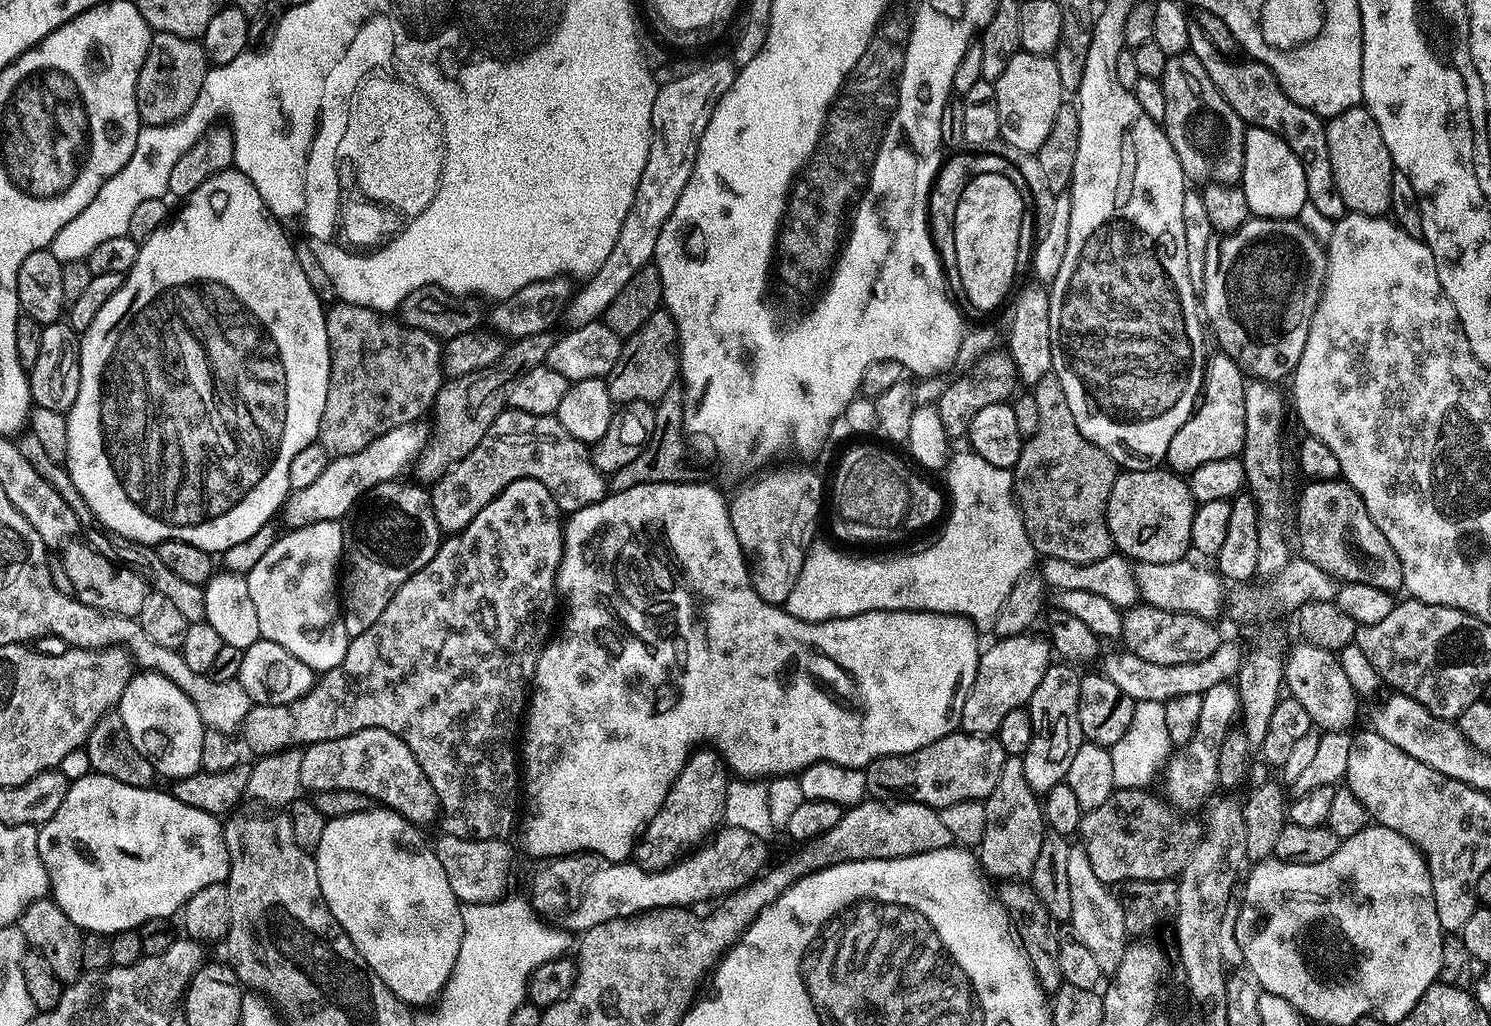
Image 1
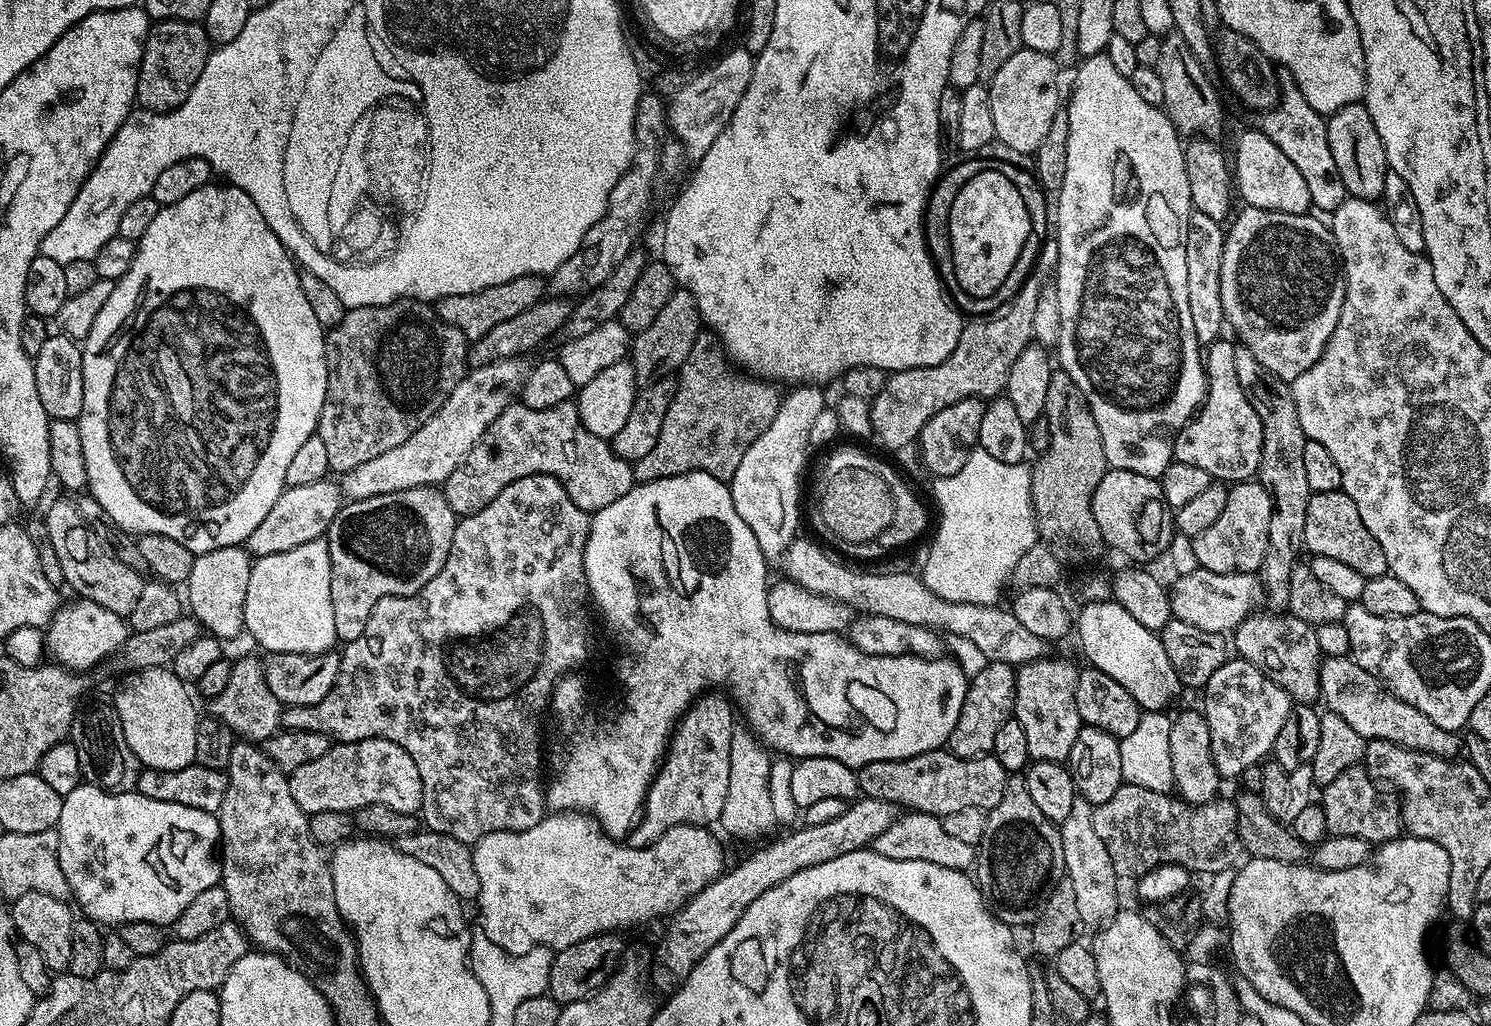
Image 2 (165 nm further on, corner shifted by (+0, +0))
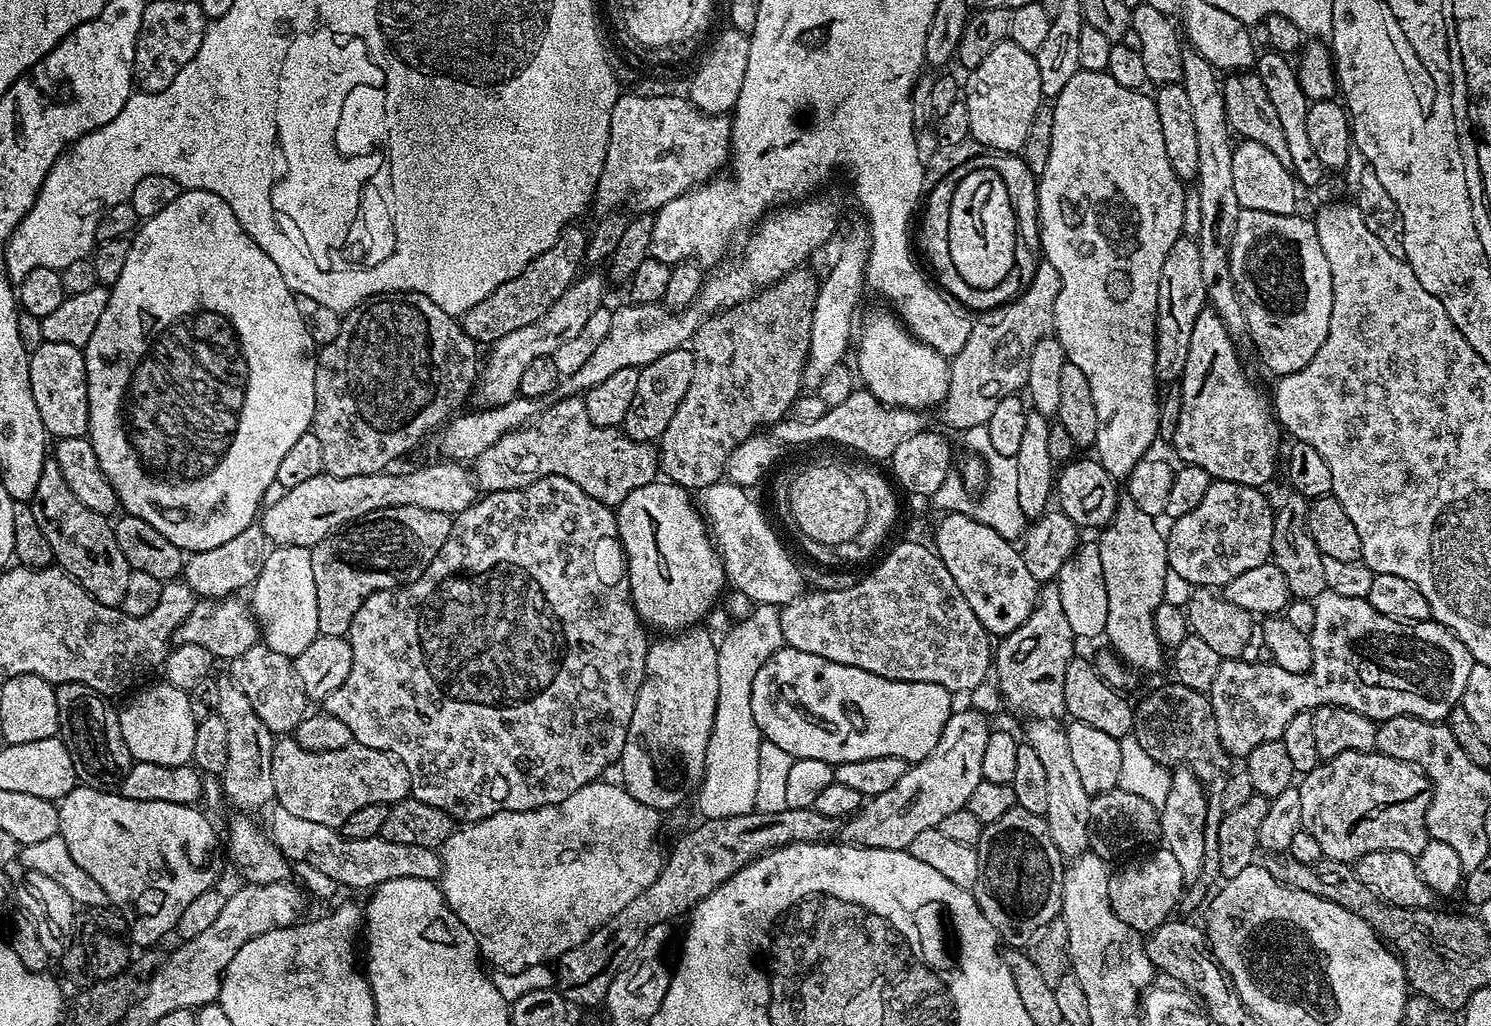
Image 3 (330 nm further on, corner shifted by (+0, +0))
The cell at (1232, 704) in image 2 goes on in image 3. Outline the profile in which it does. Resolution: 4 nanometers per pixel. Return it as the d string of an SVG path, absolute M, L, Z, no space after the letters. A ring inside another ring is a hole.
M1330 591L1323 592L1321 596L1317 596L1314 603L1316 606L1316 625L1310 634L1312 667L1309 671L1291 672L1290 670L1282 670L1282 666L1278 666L1274 662L1260 664L1261 662L1257 662L1256 660L1220 661L1218 678L1214 678L1214 686L1210 693L1210 699L1212 709L1214 710L1216 725L1218 726L1218 738L1224 748L1229 750L1240 748L1240 756L1247 758L1250 754L1250 750L1254 750L1254 746L1262 746L1262 742L1281 739L1286 730L1286 725L1290 723L1290 718L1294 718L1294 714L1315 710L1324 704L1337 704L1343 708L1349 708L1377 722L1389 720L1395 716L1416 716L1419 720L1444 722L1451 717L1454 709L1463 701L1464 691L1470 682L1470 674L1472 673L1474 661L1468 647L1465 646L1449 628L1442 627L1442 625L1437 624L1433 619L1422 620L1419 624L1409 624L1402 620L1386 618L1386 614L1378 614L1378 610L1374 610L1374 606L1370 606L1370 602L1367 598L1342 598L1342 594L1334 594Z

